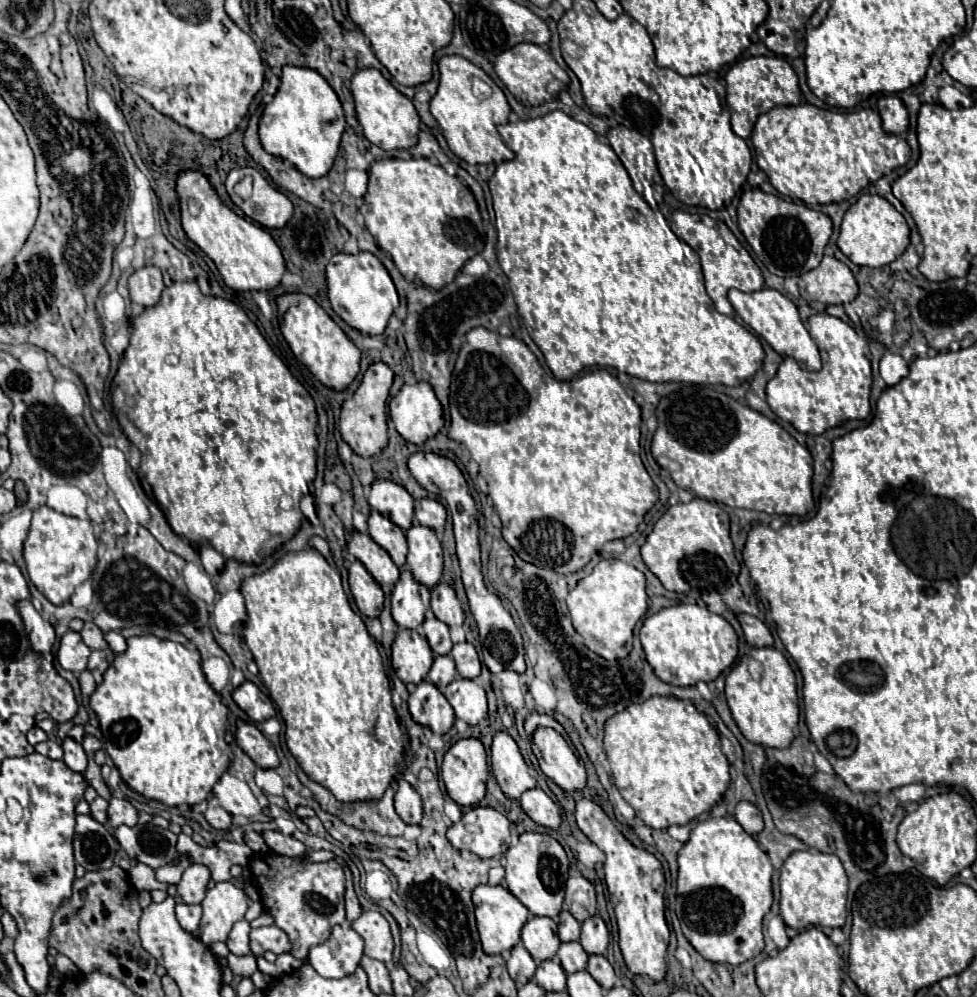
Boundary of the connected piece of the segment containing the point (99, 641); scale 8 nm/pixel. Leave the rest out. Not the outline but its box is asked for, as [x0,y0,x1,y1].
[80,623,108,651]

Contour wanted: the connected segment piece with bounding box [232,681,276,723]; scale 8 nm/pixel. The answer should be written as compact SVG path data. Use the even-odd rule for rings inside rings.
M244 681L240 687L236 687L234 693L232 693L232 697L238 703L238 707L242 711L246 711L246 715L254 723L266 721L266 719L274 717L274 713L276 713L272 701L250 681Z

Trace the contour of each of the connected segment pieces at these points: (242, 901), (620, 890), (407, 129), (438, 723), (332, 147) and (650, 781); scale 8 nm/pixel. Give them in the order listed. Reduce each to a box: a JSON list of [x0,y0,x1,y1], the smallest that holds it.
[[202,881,248,945],[576,799,670,981],[352,69,420,151],[408,681,454,735],[260,67,346,177],[604,697,730,829]]

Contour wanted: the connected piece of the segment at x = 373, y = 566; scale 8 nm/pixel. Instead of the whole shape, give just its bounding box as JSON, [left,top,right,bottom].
[348,531,400,589]

